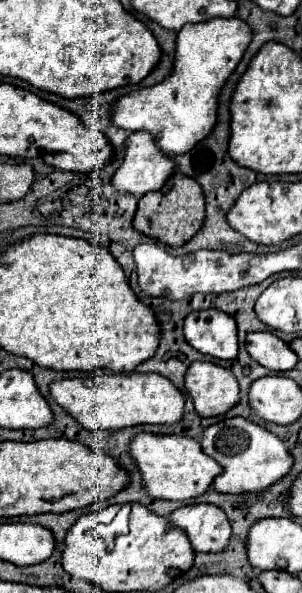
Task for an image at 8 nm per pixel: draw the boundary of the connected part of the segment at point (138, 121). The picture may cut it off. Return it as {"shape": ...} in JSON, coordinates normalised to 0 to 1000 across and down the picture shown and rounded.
{"shape":[[[788,27],[616,40],[589,54],[570,125],[503,148],[404,162],[371,182],[371,209],[430,223],[483,219],[530,226],[523,246],[563,263],[636,253],[715,212],[728,152],[795,108],[821,67],[834,67],[834,54],[821,54],[821,40]]]}

